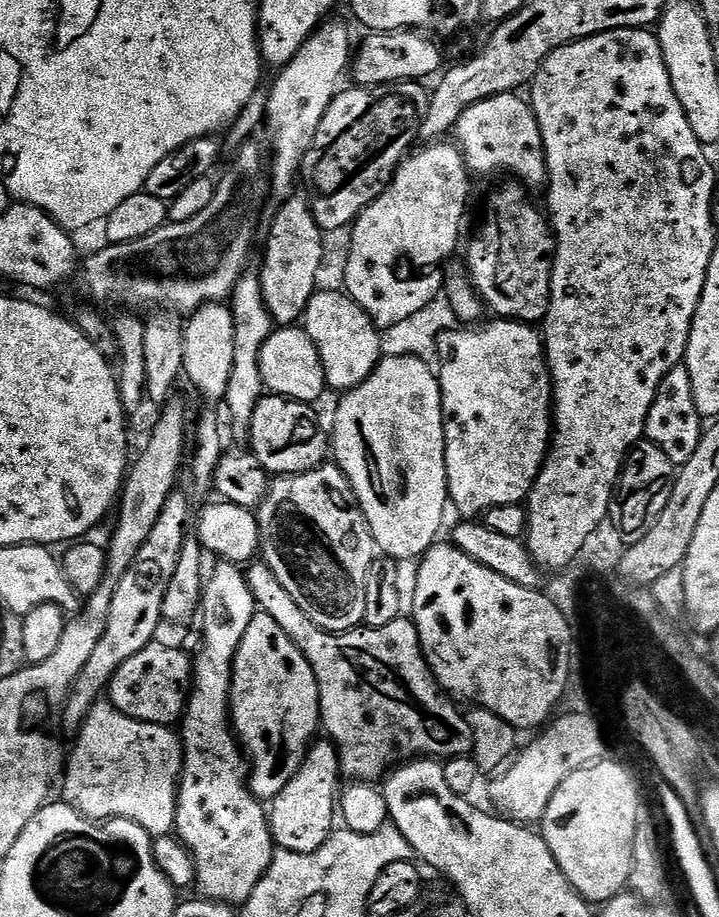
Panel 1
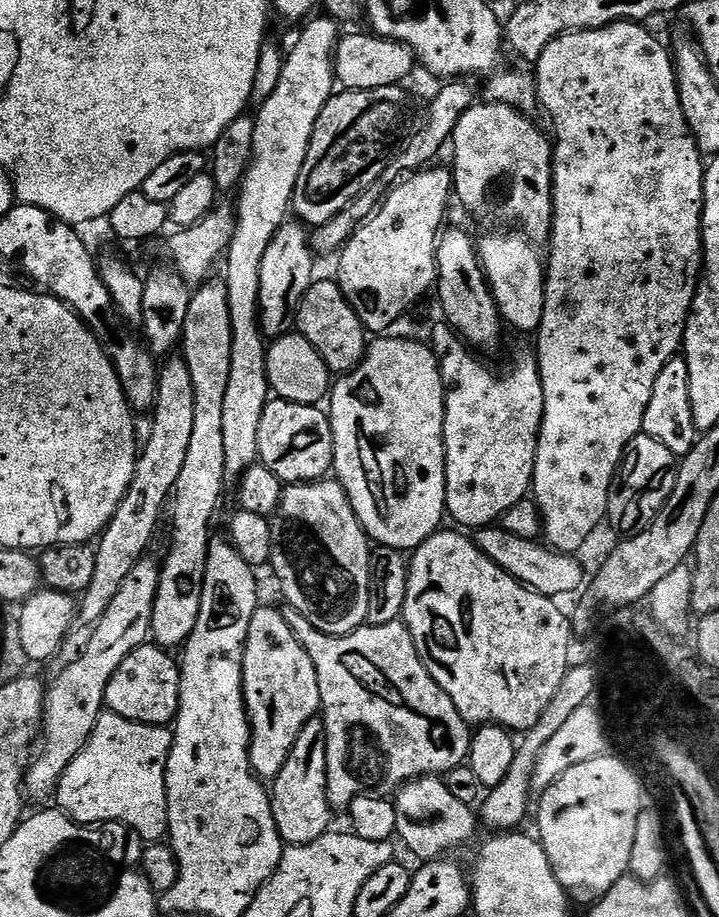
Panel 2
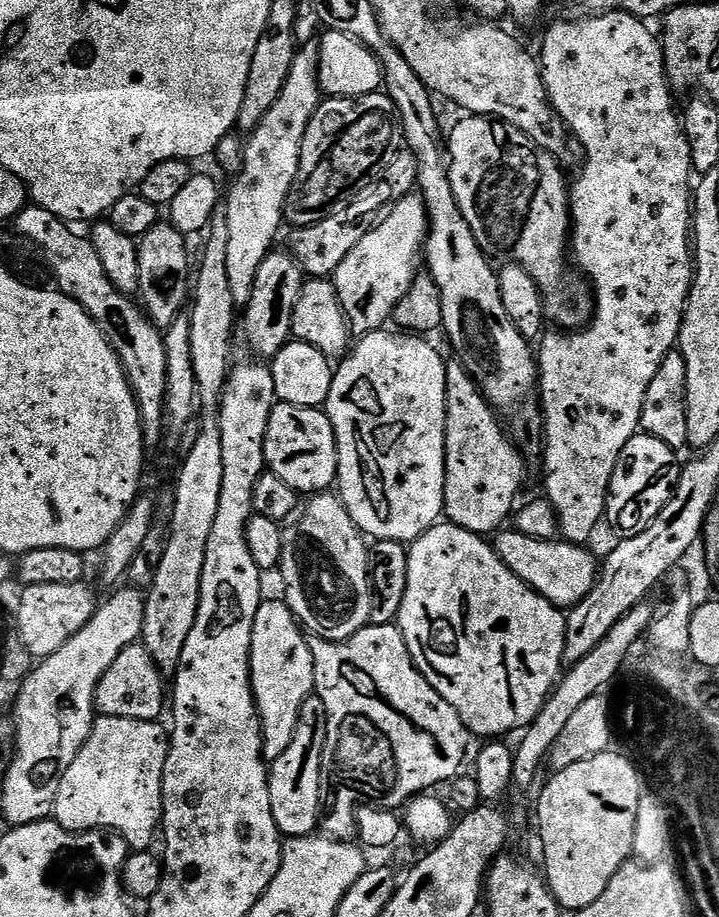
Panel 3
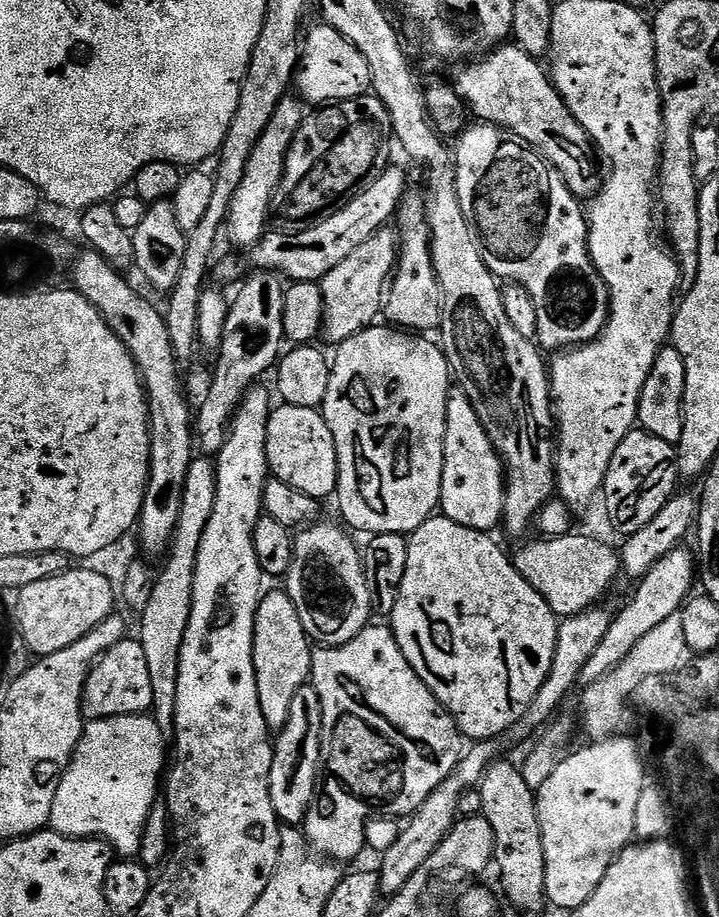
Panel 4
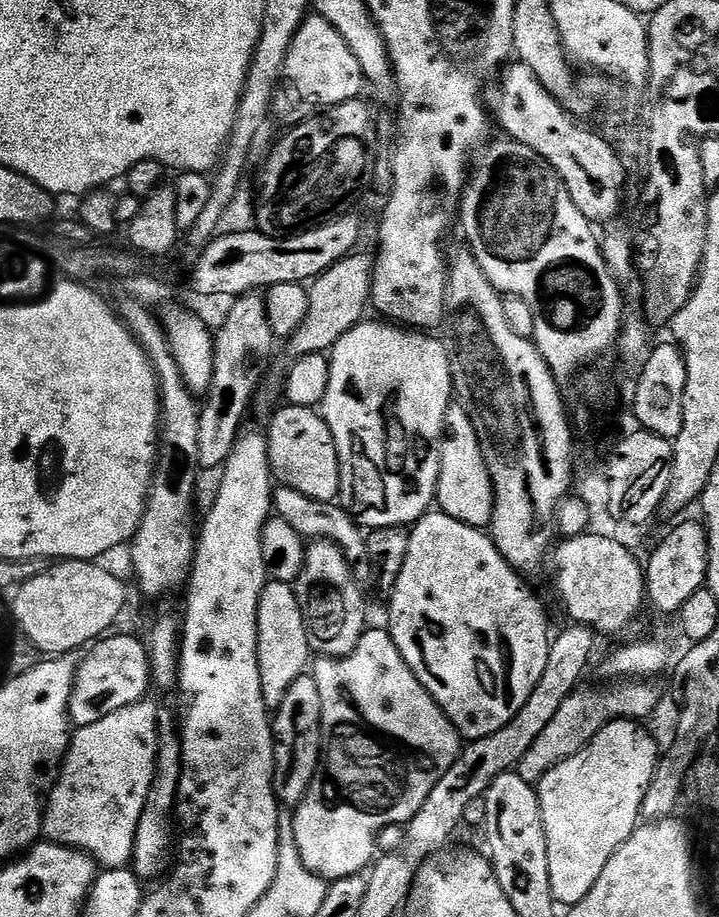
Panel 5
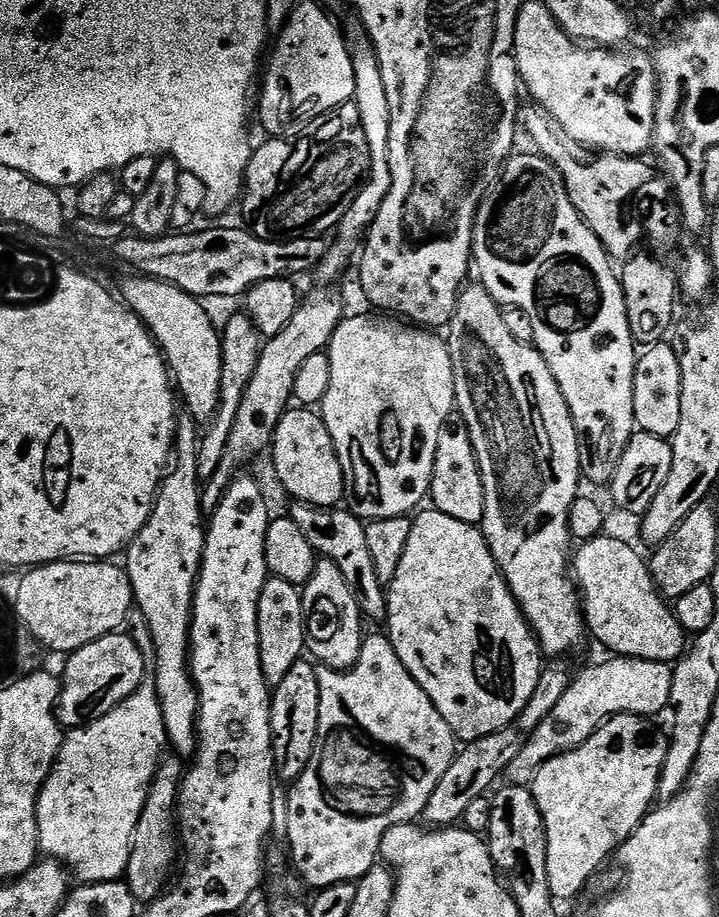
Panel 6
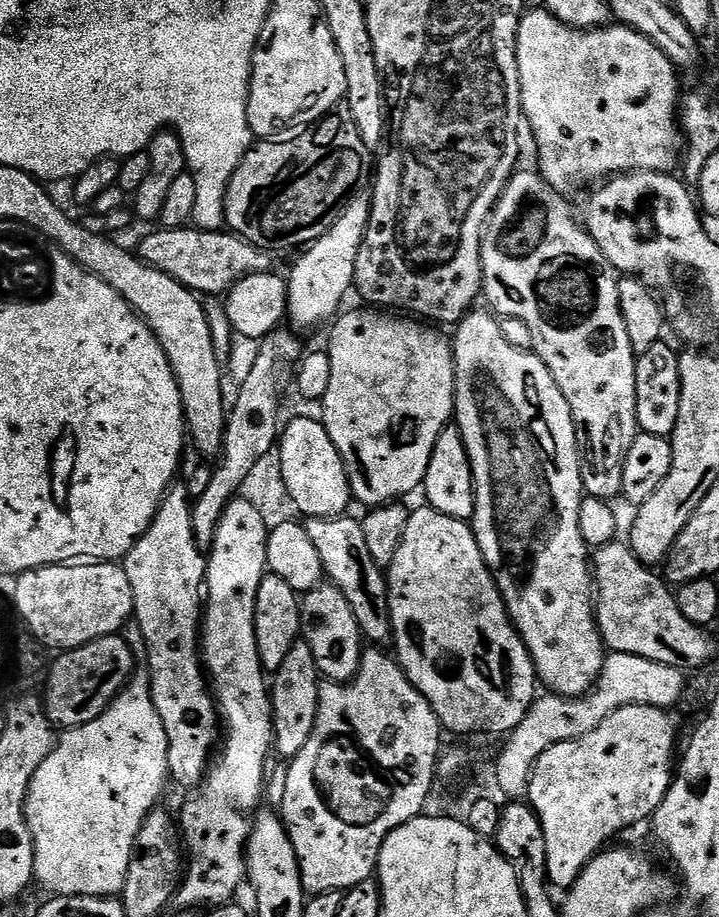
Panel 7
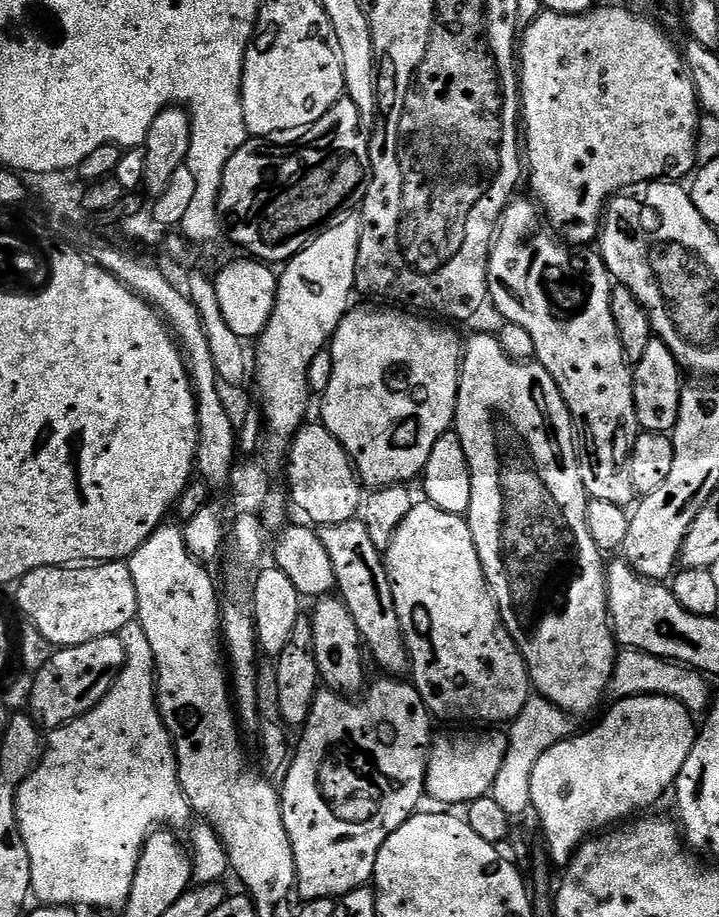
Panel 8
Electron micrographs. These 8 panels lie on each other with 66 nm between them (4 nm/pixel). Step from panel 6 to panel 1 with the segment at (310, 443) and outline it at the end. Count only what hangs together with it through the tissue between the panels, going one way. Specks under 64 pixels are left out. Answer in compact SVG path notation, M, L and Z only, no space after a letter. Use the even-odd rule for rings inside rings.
M265 394L252 417L252 445L250 451L255 463L269 474L297 476L320 467L330 456L330 432L320 421L317 409L311 404L288 400L284 396Z

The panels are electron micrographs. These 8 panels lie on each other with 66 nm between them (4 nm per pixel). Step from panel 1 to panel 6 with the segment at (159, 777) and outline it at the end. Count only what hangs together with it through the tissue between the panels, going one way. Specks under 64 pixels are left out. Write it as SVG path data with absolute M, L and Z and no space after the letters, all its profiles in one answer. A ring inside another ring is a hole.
M145 682L138 686L138 690L130 698L126 698L110 714L98 718L92 724L87 724L84 728L71 729L64 737L64 744L60 747L60 753L56 759L56 764L44 780L44 785L40 787L40 797L36 803L36 817L38 818L38 834L40 835L40 851L45 857L51 858L64 865L65 869L71 870L81 885L101 884L111 880L121 879L128 871L130 862L130 850L132 849L132 835L138 826L138 818L142 814L142 806L146 806L148 788L152 785L152 779L156 773L156 768L160 765L162 757L166 752L166 741L168 735L164 729L164 719L160 709L160 699L156 693L155 683Z

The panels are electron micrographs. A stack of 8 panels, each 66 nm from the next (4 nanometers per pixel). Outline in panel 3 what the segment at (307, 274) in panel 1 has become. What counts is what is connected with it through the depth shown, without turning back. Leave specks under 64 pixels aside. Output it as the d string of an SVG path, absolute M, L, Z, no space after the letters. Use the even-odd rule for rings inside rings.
M279 250L273 251L258 266L258 274L254 278L254 284L248 295L248 303L242 308L242 328L244 324L244 340L257 352L257 357L271 358L277 356L283 350L285 344L289 343L292 336L292 315L294 306L300 300L300 289L306 283L305 273L302 271L300 264L297 263L295 256L285 254L283 256Z

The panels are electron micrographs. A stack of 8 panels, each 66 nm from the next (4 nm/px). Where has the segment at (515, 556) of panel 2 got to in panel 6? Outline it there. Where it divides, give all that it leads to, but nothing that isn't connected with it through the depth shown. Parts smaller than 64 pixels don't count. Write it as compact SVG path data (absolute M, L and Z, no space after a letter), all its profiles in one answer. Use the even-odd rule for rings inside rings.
M605 534L596 536L593 540L585 540L575 549L574 555L570 560L570 572L574 577L578 589L578 595L582 601L582 611L584 614L584 622L590 636L593 636L598 643L604 648L609 648L609 653L615 654L620 658L627 658L629 660L653 660L654 662L662 662L666 665L671 665L673 662L680 659L684 655L686 649L689 647L690 640L686 635L684 627L678 622L675 611L670 607L669 601L660 595L660 591L656 589L656 583L652 577L652 572L648 569L648 560L645 557L640 557L636 553L637 549L633 545L626 542L620 542L615 538L610 538Z

